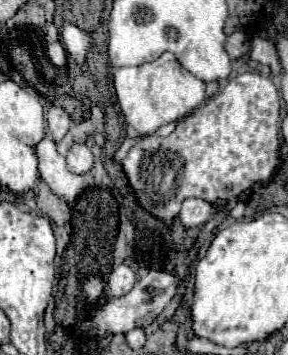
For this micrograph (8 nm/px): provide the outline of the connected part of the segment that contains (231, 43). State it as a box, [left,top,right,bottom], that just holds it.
[226,33,250,59]

